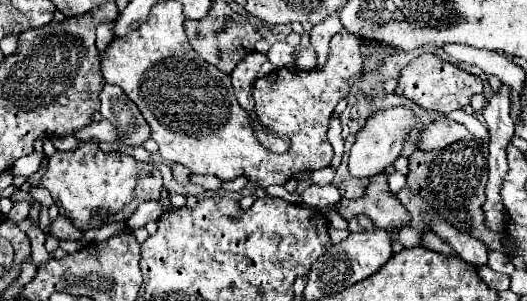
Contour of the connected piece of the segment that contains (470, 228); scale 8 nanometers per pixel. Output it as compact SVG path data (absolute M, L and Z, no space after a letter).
M457 141L445 149L435 149L433 153L413 153L409 157L409 175L407 175L407 187L425 199L429 207L437 213L441 213L455 229L461 233L467 233L483 243L487 243L489 249L497 249L503 253L509 253L505 249L505 239L501 233L487 231L485 227L485 185L489 177L487 169L487 143L477 141Z

